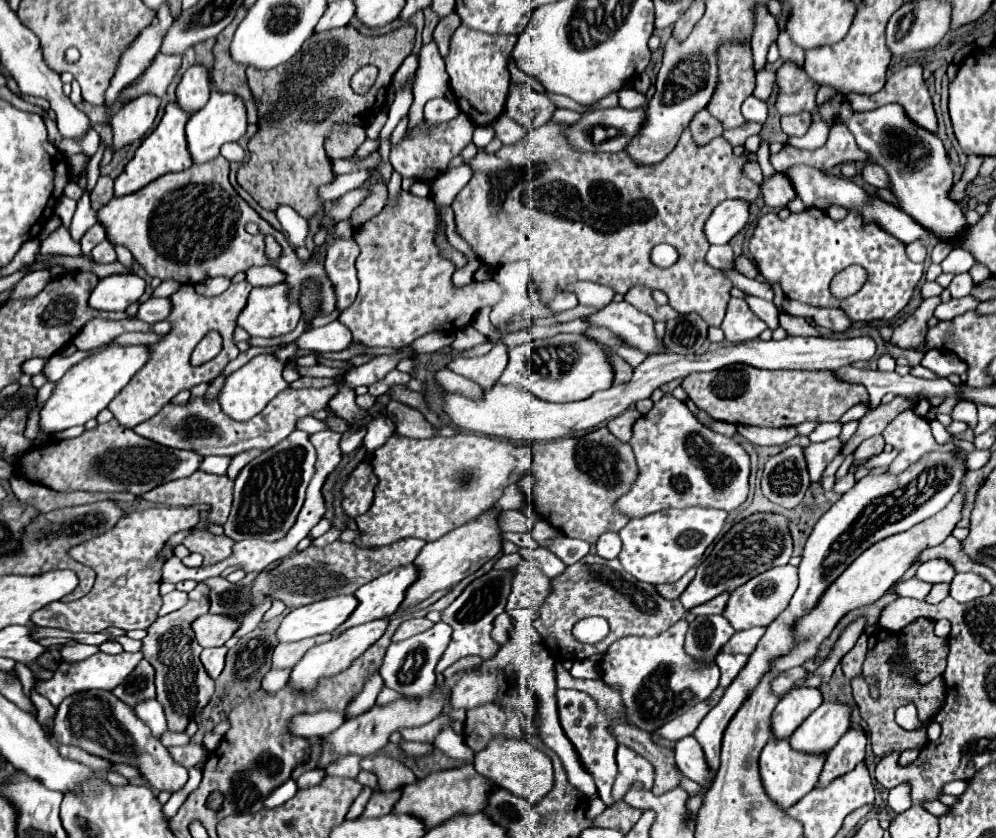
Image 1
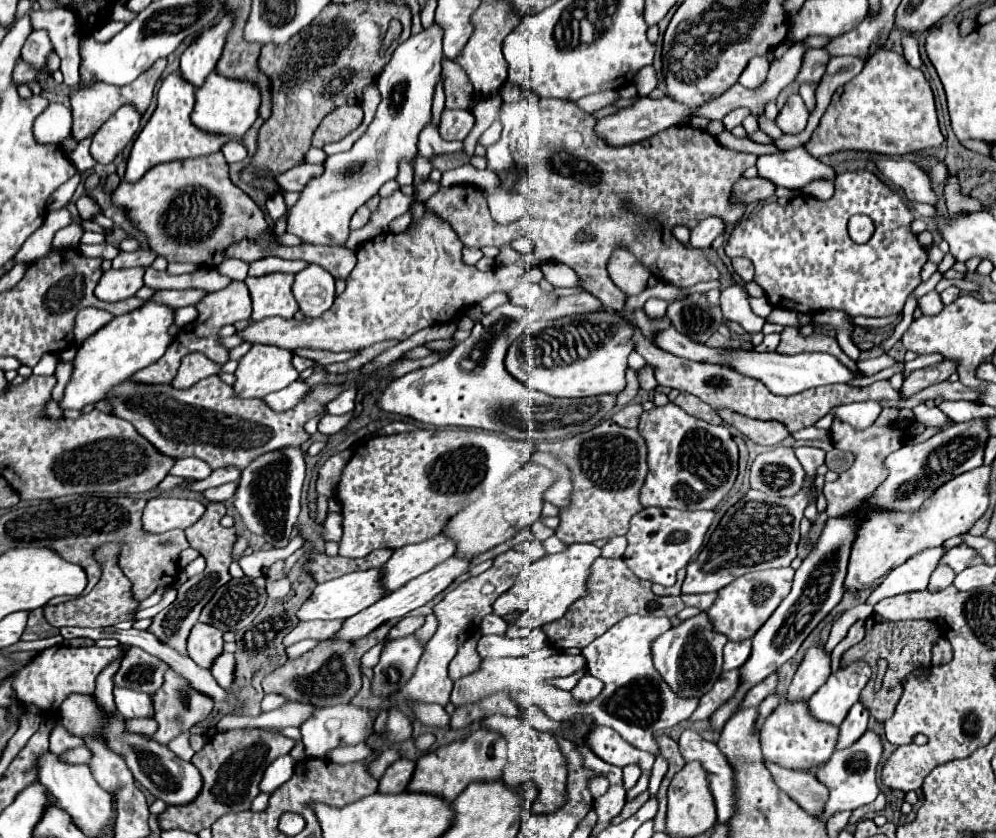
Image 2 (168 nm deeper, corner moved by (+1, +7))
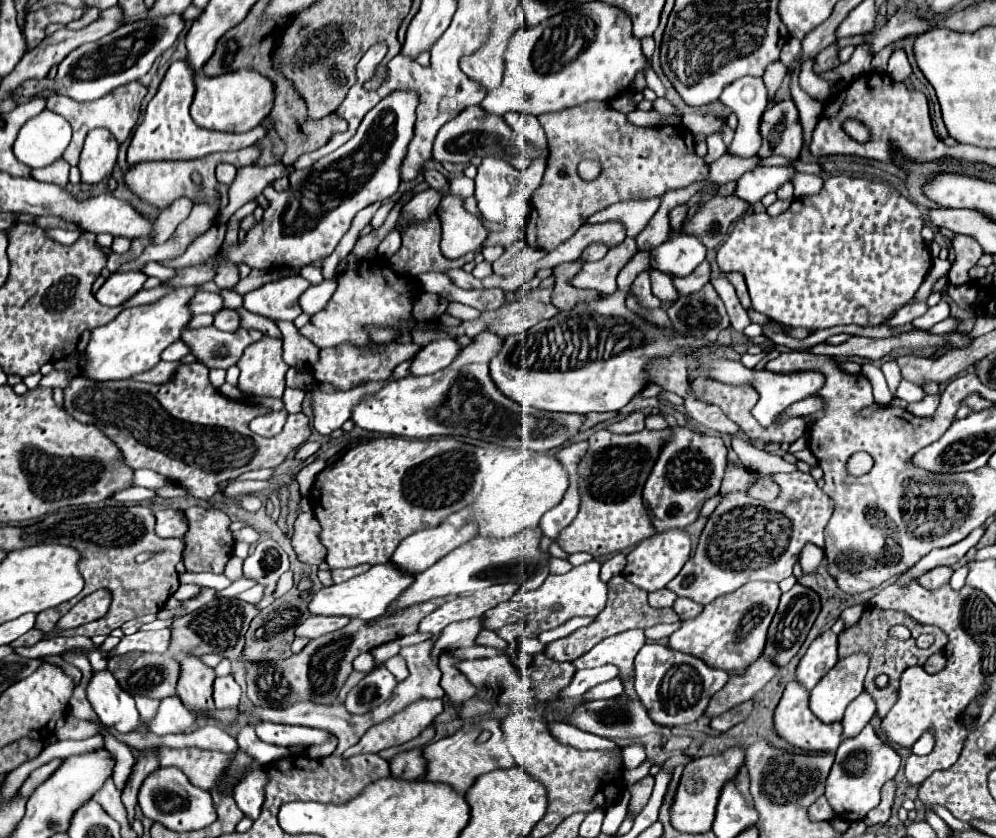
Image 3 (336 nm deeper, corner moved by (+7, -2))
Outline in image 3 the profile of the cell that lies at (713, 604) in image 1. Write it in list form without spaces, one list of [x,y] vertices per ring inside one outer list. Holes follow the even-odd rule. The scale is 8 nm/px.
[[[677,598],[675,604],[673,604],[673,608],[675,608],[675,612],[679,614],[681,620],[689,620],[689,618],[697,616],[703,610],[701,604],[697,604],[697,602],[689,600],[689,598]]]

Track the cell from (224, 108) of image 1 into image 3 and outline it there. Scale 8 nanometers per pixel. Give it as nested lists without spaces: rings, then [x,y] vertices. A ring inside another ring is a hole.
[[[237,70],[209,78],[205,74],[195,76],[195,98],[191,104],[191,118],[197,126],[219,132],[249,132],[263,118],[267,118],[273,106],[273,84],[269,78],[253,70]]]

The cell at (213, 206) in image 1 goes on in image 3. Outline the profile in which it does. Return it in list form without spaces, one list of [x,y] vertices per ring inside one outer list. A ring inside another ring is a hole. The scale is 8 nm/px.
[[[249,146],[237,152],[223,152],[223,154],[213,154],[213,156],[205,156],[201,160],[193,160],[193,162],[141,162],[135,164],[127,174],[125,174],[125,182],[127,188],[143,202],[155,206],[157,210],[165,210],[169,208],[177,198],[187,196],[193,202],[195,200],[203,200],[203,204],[215,204],[217,202],[217,178],[215,178],[215,166],[219,162],[229,162],[229,164],[237,164],[237,166],[245,166],[245,164],[253,164],[259,156],[259,148],[257,146]],[[193,172],[199,172],[201,176],[201,184],[193,182]]]

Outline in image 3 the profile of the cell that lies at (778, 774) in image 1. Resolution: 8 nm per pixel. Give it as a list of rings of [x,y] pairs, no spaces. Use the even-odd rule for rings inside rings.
[[[789,682],[773,716],[773,728],[787,744],[805,752],[827,752],[833,754],[841,744],[841,724],[823,724],[809,710],[809,692],[799,682]]]

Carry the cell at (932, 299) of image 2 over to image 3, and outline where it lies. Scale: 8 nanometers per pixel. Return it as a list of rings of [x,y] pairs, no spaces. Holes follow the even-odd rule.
[[[909,302],[905,304],[891,320],[889,320],[889,326],[905,326],[905,324],[911,324],[915,318],[919,318],[921,314],[927,312],[927,304],[925,302]]]

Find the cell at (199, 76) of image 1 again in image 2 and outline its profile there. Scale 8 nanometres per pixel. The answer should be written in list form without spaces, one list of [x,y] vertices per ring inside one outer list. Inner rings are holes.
[[[225,9],[223,17],[209,29],[205,29],[199,37],[195,37],[181,55],[181,75],[195,87],[199,87],[205,77],[215,69],[231,25],[233,13]]]

